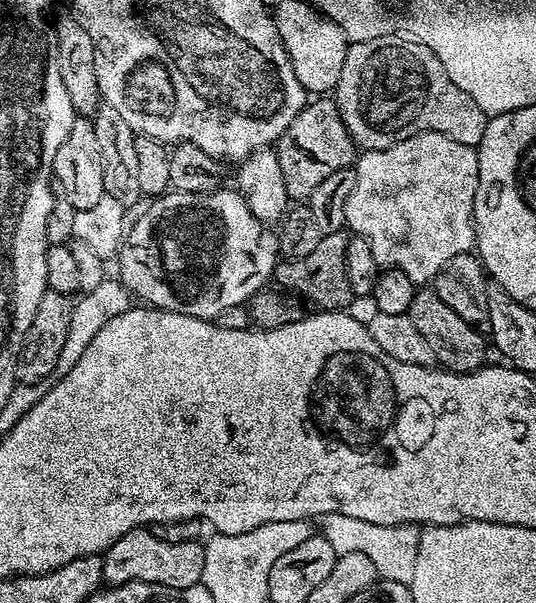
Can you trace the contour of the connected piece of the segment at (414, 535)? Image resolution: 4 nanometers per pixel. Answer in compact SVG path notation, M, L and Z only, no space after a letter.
M345 515L323 516L322 534L330 541L336 556L346 553L362 553L374 561L374 569L381 579L411 585L414 581L414 561L418 557L421 528L414 523L378 524L374 521L358 521L358 517Z

